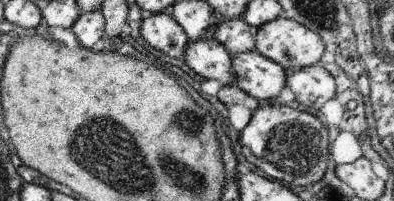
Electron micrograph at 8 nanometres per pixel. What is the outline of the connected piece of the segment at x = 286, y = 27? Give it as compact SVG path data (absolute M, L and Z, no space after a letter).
M284 17L254 29L254 51L282 65L284 71L320 63L322 49L322 39L314 31Z

